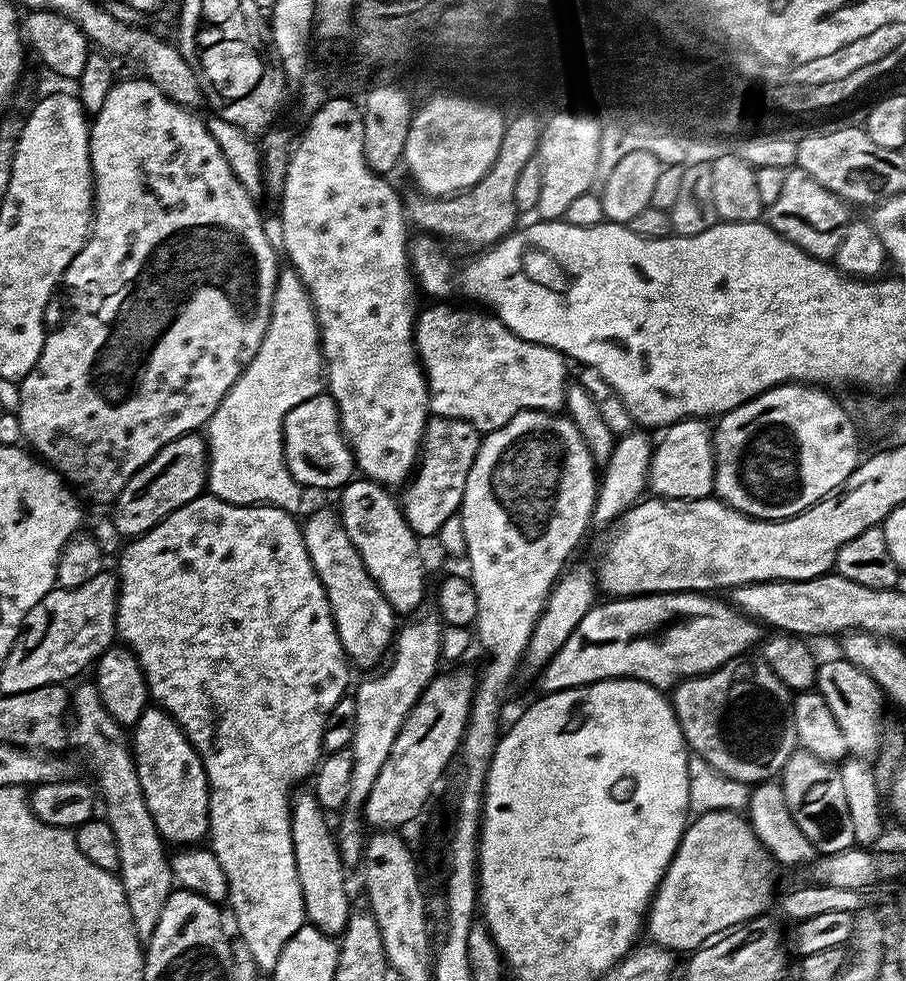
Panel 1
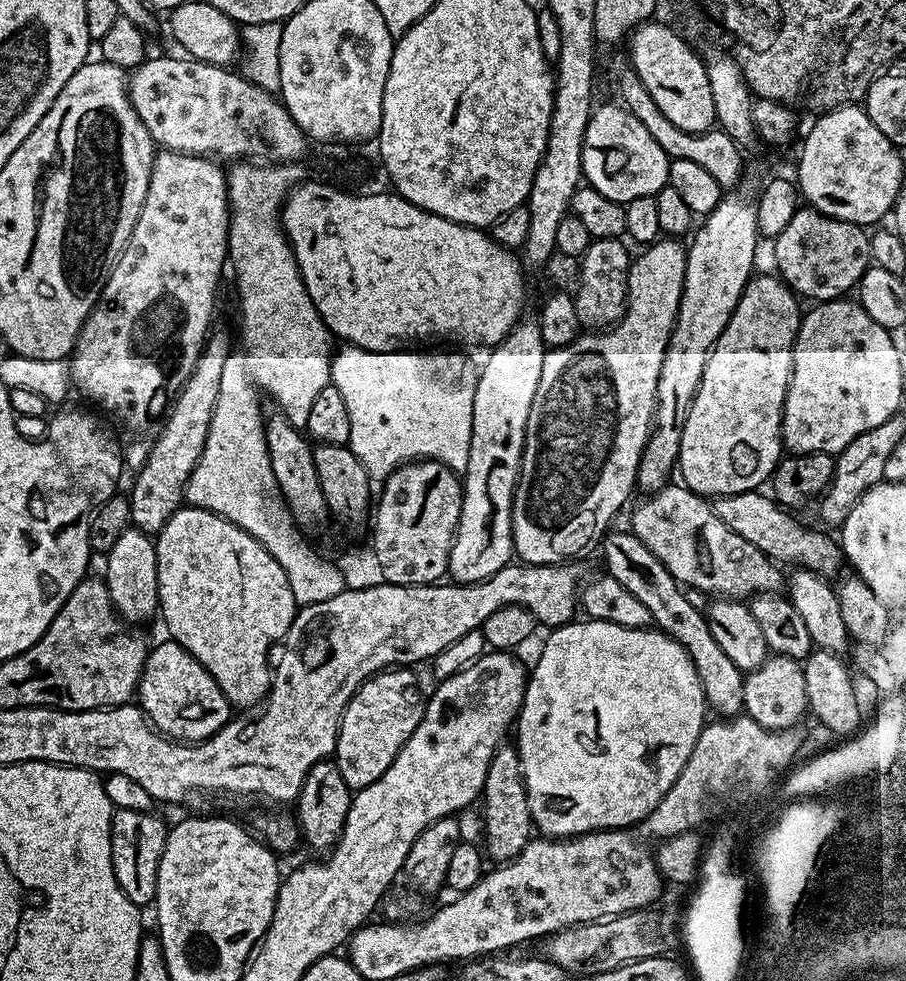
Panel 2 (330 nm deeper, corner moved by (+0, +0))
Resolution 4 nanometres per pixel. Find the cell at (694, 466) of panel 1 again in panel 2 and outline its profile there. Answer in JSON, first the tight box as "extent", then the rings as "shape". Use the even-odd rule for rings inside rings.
{"extent":[678,275,802,498],"shape":[[[753,275],[748,285],[744,287],[742,298],[730,318],[730,322],[722,330],[716,345],[712,347],[712,353],[708,356],[706,366],[702,370],[702,382],[696,391],[696,397],[693,398],[692,404],[688,407],[688,417],[682,430],[682,442],[680,443],[680,459],[678,461],[678,476],[682,481],[683,487],[692,492],[697,492],[705,498],[719,498],[722,496],[733,496],[743,492],[754,492],[761,487],[760,483],[767,481],[775,472],[777,464],[782,459],[782,418],[784,417],[784,403],[786,402],[786,390],[792,377],[792,347],[796,341],[796,335],[800,329],[802,319],[801,301],[795,292],[780,279],[779,275],[772,276]]]}

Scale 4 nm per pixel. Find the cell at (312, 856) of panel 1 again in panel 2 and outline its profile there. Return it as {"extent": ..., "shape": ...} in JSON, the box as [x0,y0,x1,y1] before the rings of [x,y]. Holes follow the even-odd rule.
{"extent":[154,507,298,709],"shape":[[[180,507],[166,526],[155,533],[154,539],[160,587],[158,616],[168,627],[167,635],[178,641],[212,675],[233,709],[255,709],[272,686],[274,668],[271,663],[268,665],[268,651],[275,640],[277,643],[287,636],[298,611],[290,582],[286,582],[286,570],[274,562],[274,554],[270,554],[258,538],[210,510]]]}

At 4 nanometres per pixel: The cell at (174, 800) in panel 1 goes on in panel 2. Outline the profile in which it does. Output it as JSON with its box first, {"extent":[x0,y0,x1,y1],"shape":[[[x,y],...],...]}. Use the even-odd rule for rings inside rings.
{"extent":[138,638,230,742],"shape":[[[164,638],[157,648],[155,645],[149,651],[140,675],[138,704],[156,731],[181,742],[208,740],[230,719],[230,705],[218,682],[171,638]]]}

